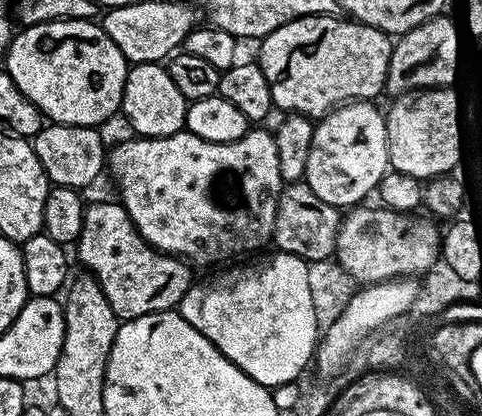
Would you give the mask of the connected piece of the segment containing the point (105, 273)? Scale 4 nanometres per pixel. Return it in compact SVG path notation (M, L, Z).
M118 202L94 205L91 203L87 207L82 233L76 241L77 248L79 258L86 263L85 271L98 281L98 285L102 287L104 298L108 298L108 302L114 313L117 314L119 321L135 320L144 314L177 309L185 296L185 292L192 285L192 279L190 279L191 265L179 257L170 256L166 252L160 252L153 248L138 233L136 226L130 220L130 215Z

